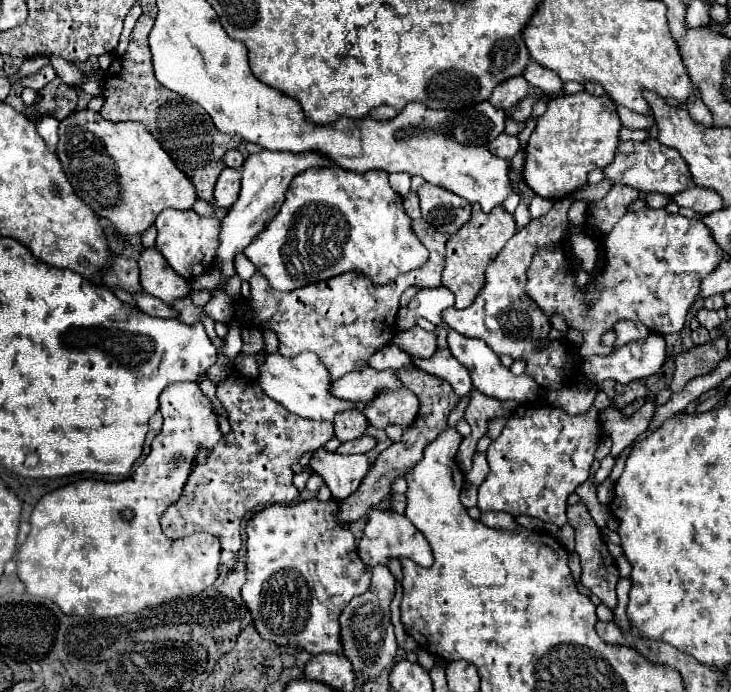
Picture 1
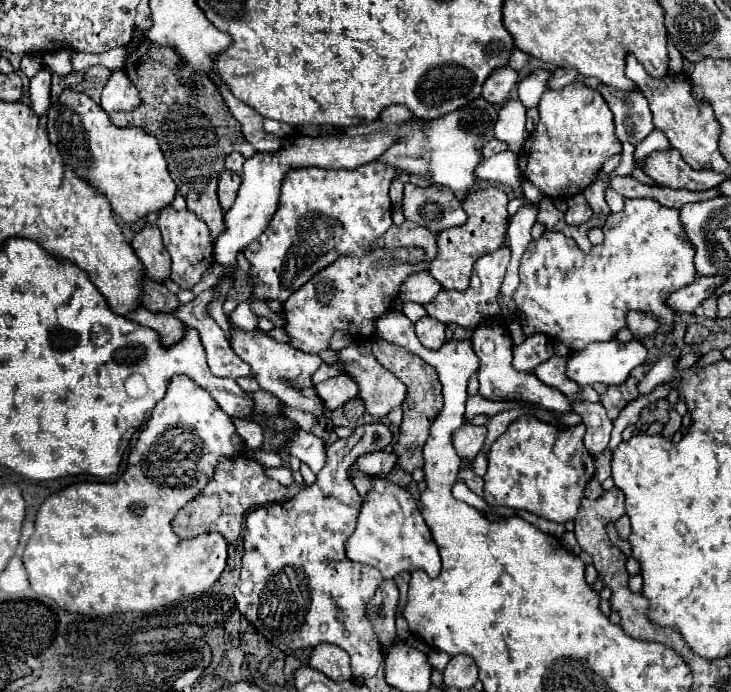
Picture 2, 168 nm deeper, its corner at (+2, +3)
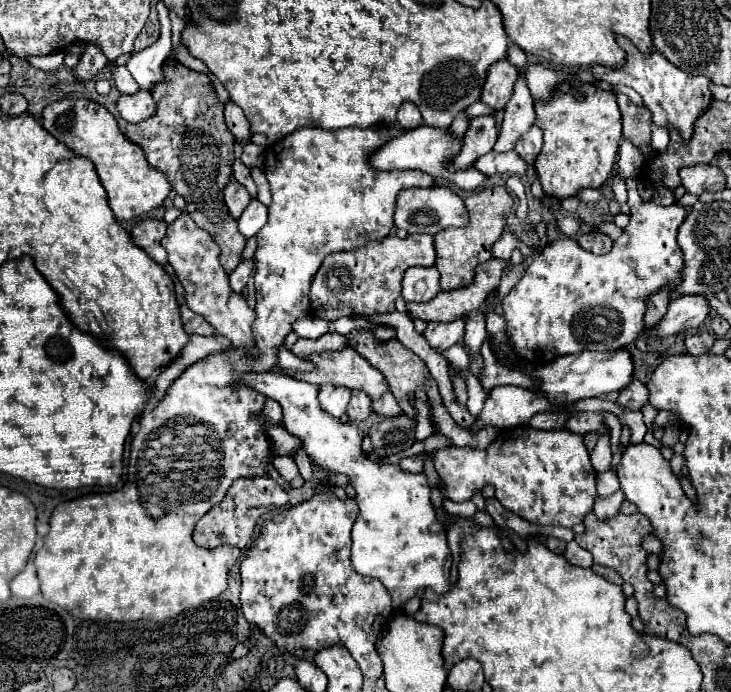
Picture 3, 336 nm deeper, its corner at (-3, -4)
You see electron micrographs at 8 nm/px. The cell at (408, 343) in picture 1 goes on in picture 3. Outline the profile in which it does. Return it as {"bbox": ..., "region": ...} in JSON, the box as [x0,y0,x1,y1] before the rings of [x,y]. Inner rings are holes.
{"bbox":[424,318,464,352],"region":[[[458,318],[454,322],[448,322],[448,324],[438,324],[438,322],[432,322],[428,324],[426,332],[424,332],[424,338],[428,340],[428,344],[442,352],[446,348],[450,348],[452,344],[458,344],[460,338],[464,338],[464,320]]]}

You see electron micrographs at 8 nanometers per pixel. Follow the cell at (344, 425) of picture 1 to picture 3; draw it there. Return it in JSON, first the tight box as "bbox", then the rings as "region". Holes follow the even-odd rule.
{"bbox":[346,390,372,422],"region":[[[354,390],[352,398],[350,398],[350,404],[348,404],[348,410],[346,410],[348,416],[350,416],[350,420],[354,420],[354,422],[366,420],[372,414],[372,404],[370,402],[372,400],[364,392]]]}

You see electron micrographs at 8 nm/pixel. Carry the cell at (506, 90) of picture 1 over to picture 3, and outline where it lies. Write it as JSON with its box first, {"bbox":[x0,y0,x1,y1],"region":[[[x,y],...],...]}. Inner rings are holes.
{"bbox":[480,60,518,110],"region":[[[508,60],[492,64],[488,68],[480,100],[484,104],[488,104],[490,108],[502,110],[512,96],[512,88],[514,88],[516,78],[518,78],[518,70]]]}

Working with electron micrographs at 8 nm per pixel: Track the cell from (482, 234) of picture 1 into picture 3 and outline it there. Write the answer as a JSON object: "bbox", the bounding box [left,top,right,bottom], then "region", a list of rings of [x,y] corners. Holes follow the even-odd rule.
{"bbox":[434,186,514,290],"region":[[[490,186],[490,188],[482,188],[478,192],[472,192],[464,200],[464,204],[470,214],[468,226],[442,230],[440,234],[434,236],[434,248],[436,248],[434,268],[440,272],[442,290],[456,290],[460,286],[468,286],[474,278],[474,268],[480,262],[486,262],[492,258],[490,248],[500,238],[500,234],[506,226],[506,216],[514,206],[514,200],[504,186]]]}

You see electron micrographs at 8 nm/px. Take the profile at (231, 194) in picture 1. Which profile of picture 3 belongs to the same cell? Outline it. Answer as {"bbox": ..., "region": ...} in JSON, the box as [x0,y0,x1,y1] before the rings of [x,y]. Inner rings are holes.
{"bbox":[224,180,252,218],"region":[[[232,180],[226,186],[226,190],[224,190],[224,202],[226,202],[232,218],[240,218],[240,214],[246,210],[246,206],[250,204],[250,200],[252,198],[250,198],[248,190],[240,182],[236,182],[236,180]]]}

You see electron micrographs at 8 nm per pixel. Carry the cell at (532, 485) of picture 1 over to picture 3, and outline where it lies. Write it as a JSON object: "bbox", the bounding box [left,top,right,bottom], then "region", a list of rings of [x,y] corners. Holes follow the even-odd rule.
{"bbox":[434,426,596,528],"region":[[[518,426],[504,430],[484,450],[448,446],[434,456],[436,472],[444,482],[444,496],[452,502],[470,500],[486,484],[494,486],[498,502],[540,526],[572,528],[592,512],[596,500],[596,470],[590,464],[588,450],[580,434],[570,430],[536,430]]]}

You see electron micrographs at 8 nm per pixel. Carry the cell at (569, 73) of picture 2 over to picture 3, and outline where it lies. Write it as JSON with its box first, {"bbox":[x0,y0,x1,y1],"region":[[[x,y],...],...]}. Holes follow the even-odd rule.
{"bbox":[592,36,712,140],"region":[[[616,36],[616,40],[618,40],[618,44],[622,48],[626,48],[626,64],[622,68],[618,68],[618,70],[606,68],[606,66],[594,66],[592,68],[594,76],[598,76],[600,82],[606,82],[606,84],[626,84],[626,86],[634,88],[644,98],[646,108],[652,112],[652,120],[658,126],[672,124],[672,126],[676,126],[680,130],[680,134],[684,136],[684,140],[688,140],[692,136],[692,130],[694,130],[694,120],[712,102],[712,94],[708,90],[710,78],[690,76],[690,74],[678,70],[658,50],[652,50],[650,54],[642,54],[624,36]]]}

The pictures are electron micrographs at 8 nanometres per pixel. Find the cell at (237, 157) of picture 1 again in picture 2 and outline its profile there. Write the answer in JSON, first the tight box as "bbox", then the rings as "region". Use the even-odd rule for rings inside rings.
{"bbox":[225,151,245,173],"region":[[[233,151],[233,153],[225,159],[225,167],[231,169],[231,171],[235,171],[235,173],[241,173],[243,163],[245,163],[245,157],[243,157],[239,151]]]}

